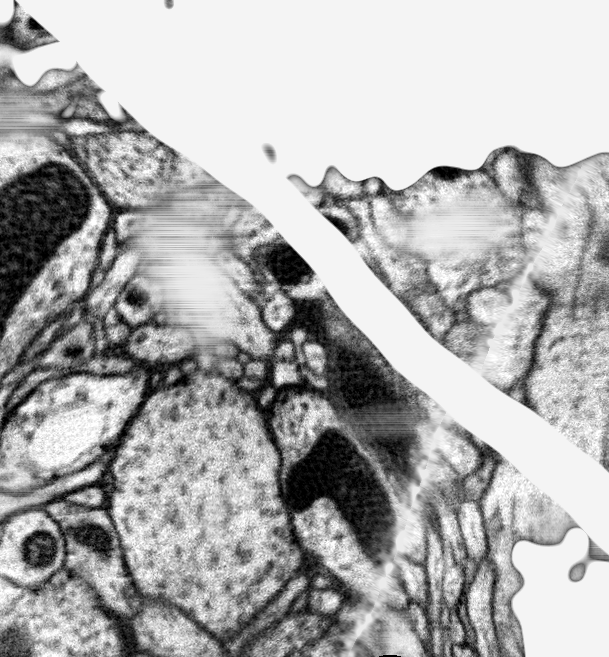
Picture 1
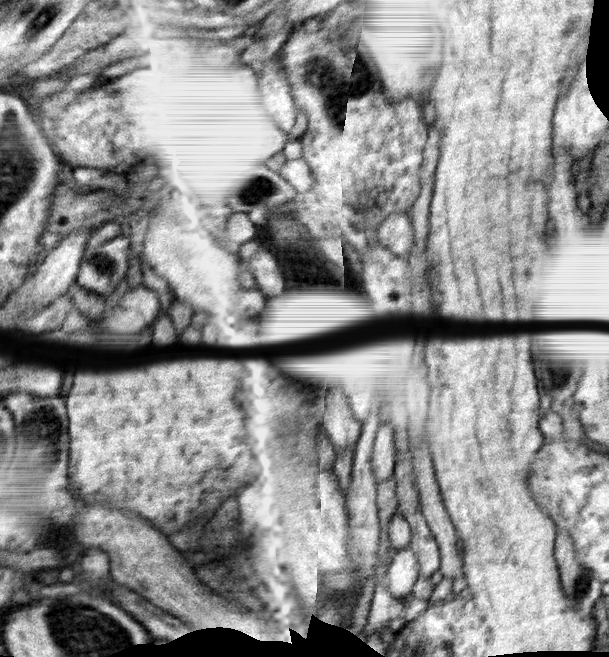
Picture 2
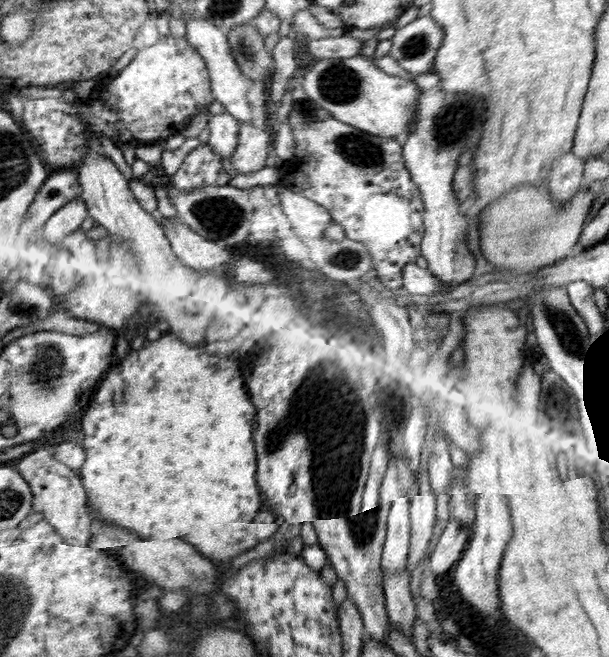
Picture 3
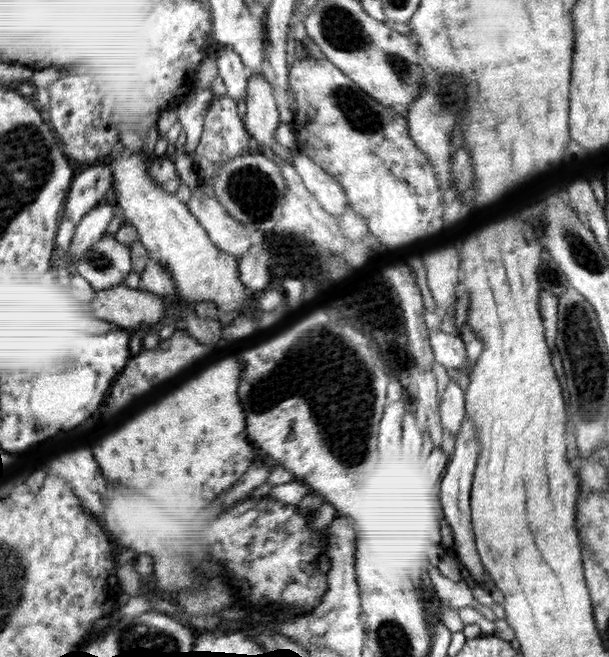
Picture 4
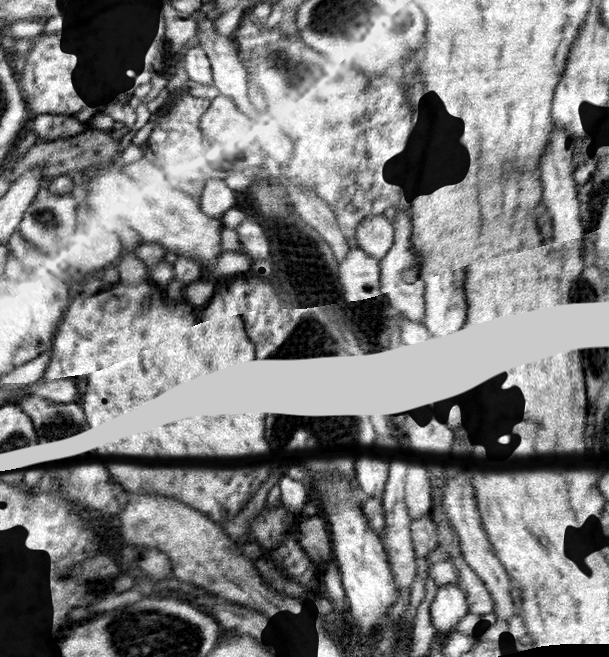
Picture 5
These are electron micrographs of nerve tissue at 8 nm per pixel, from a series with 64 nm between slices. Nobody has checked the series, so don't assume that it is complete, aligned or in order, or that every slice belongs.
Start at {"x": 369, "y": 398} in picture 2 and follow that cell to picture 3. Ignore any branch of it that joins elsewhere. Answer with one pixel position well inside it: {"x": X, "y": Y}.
{"x": 395, "y": 556}

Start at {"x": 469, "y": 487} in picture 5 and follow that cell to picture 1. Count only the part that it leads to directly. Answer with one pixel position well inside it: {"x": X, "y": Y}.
{"x": 479, "y": 611}

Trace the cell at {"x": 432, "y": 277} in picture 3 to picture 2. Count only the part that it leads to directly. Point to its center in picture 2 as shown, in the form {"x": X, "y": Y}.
{"x": 396, "y": 232}

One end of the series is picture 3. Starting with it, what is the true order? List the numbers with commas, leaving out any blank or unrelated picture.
3, 4, 1, 5, 2

